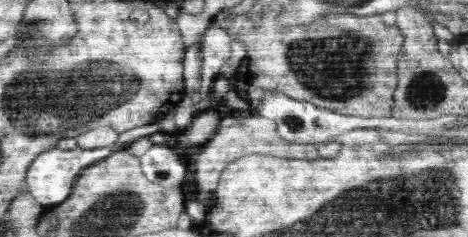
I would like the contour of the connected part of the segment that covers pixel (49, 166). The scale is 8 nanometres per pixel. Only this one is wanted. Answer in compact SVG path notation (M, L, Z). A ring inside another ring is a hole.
M113 145L102 148L92 147L91 149L76 147L72 150L51 147L50 150L39 154L32 161L31 166L28 166L28 172L24 176L26 190L45 208L58 206L69 197L76 179L87 166L106 158L116 149L118 148Z

